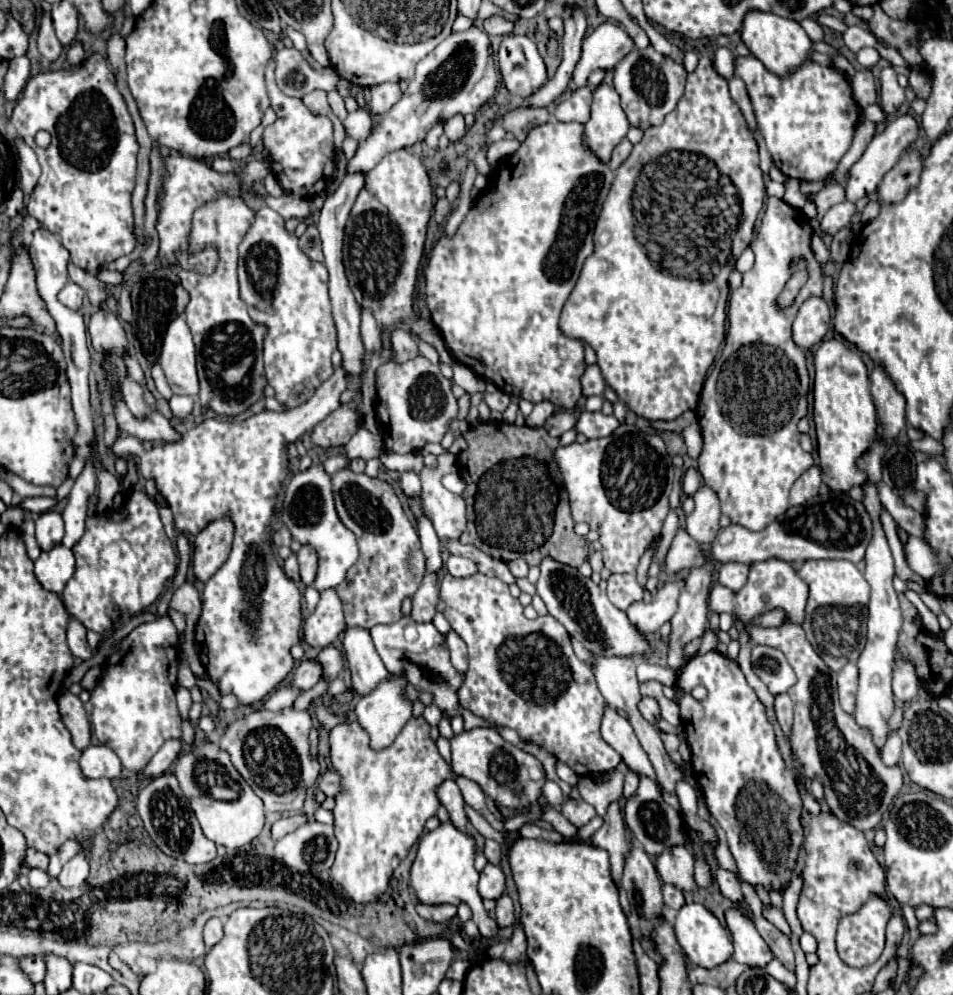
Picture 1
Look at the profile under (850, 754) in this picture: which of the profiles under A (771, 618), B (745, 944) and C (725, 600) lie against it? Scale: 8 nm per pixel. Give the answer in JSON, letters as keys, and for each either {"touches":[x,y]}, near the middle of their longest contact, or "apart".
{"A":{"touches":[769,626]},"B":"apart","C":{"touches":[793,623]}}

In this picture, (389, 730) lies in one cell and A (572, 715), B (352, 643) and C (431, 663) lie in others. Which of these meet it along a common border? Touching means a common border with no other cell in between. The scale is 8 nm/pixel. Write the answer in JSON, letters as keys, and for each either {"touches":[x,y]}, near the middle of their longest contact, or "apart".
{"A":"apart","B":{"touches":[376,687]},"C":{"touches":[402,677]}}

